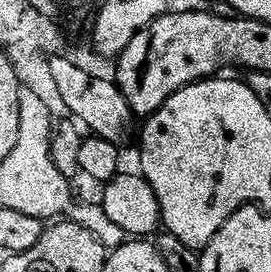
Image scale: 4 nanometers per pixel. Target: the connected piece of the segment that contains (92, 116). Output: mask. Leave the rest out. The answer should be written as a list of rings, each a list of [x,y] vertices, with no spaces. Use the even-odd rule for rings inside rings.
[[[55,55],[50,58],[49,67],[55,85],[59,90],[63,109],[74,120],[77,120],[86,130],[94,136],[111,142],[112,145],[122,146],[133,127],[135,115],[130,111],[130,105],[122,91],[112,80],[97,77],[79,67],[71,60],[63,58],[63,55]]]

